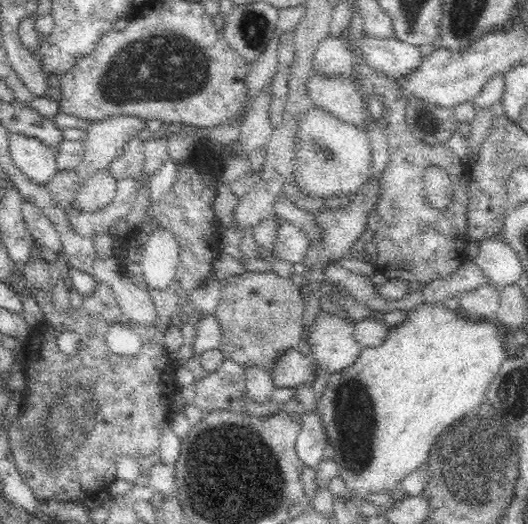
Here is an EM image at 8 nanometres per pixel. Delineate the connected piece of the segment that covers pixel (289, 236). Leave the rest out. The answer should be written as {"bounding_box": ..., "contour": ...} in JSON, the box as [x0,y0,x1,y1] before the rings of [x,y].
{"bounding_box":[269,221,311,264],"contour":[[[287,221],[279,230],[279,238],[269,258],[277,256],[283,260],[289,260],[291,264],[301,264],[308,253],[311,242],[303,232]]]}

